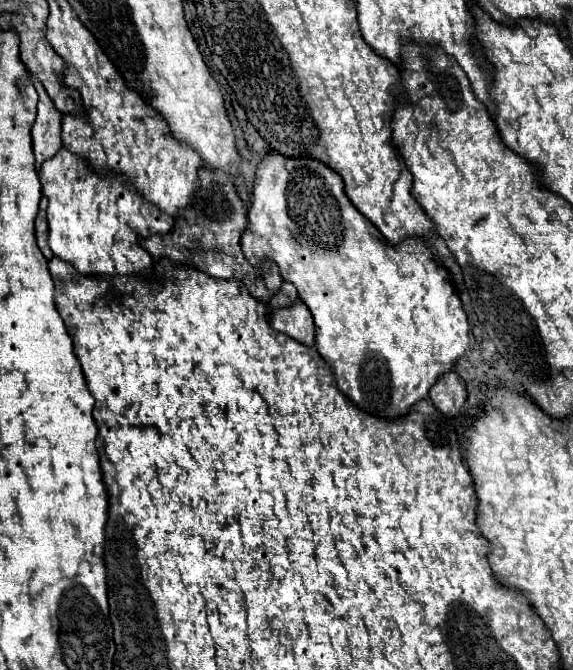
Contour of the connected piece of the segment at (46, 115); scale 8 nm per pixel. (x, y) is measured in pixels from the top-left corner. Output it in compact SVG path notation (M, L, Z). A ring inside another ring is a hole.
M32 74L32 82L40 96L36 122L32 126L32 146L34 146L34 156L36 156L36 168L40 168L40 162L52 158L62 148L62 138L60 138L62 114L56 110L42 82L34 74Z

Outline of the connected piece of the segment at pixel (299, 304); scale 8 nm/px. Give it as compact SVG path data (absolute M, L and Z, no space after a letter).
M296 300L288 308L276 308L272 312L270 324L274 330L288 334L290 338L314 346L314 320L308 306L302 300Z

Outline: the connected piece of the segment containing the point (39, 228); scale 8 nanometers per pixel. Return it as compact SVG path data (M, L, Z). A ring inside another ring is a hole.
M38 212L36 216L36 238L38 238L38 246L42 250L42 254L46 256L46 260L50 260L54 254L48 246L48 224L46 224L46 212Z

